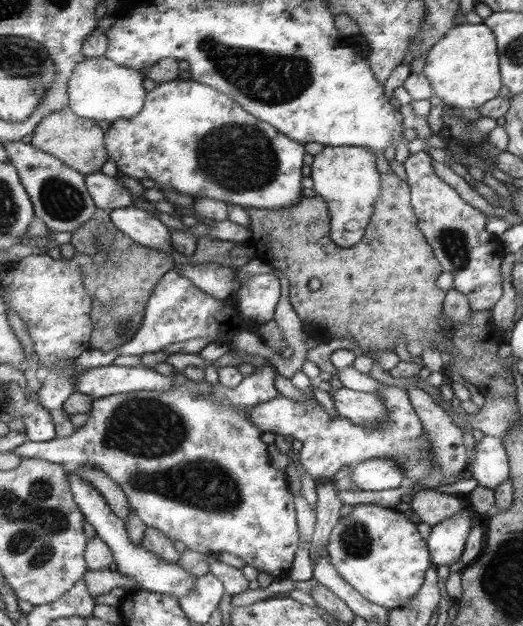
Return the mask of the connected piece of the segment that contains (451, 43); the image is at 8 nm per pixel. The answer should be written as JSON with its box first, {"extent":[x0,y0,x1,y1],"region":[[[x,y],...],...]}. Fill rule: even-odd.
{"extent":[422,22,502,109],"region":[[[461,22],[441,37],[429,50],[422,73],[429,81],[433,94],[445,108],[477,109],[483,102],[496,98],[502,85],[498,71],[496,40],[490,27],[482,22]]]}

